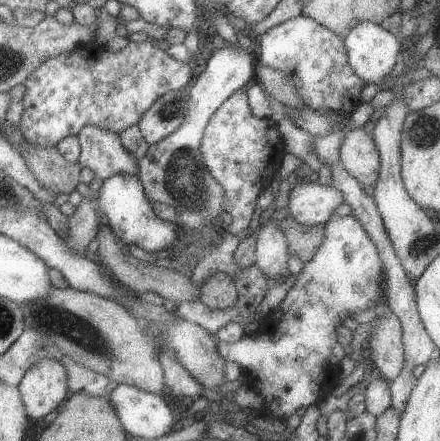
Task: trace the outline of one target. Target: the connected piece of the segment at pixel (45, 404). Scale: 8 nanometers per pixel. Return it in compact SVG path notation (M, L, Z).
M42 358L32 364L17 385L28 418L36 420L56 410L68 397L68 376L64 364L54 358Z

